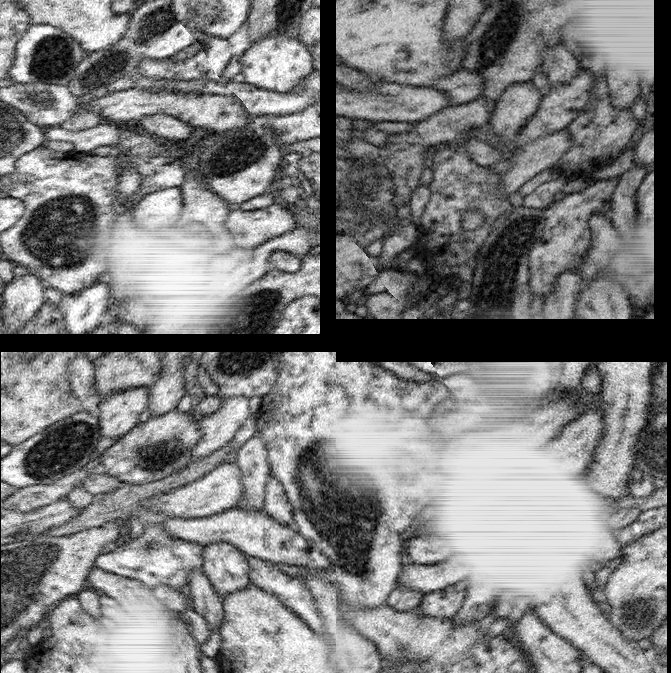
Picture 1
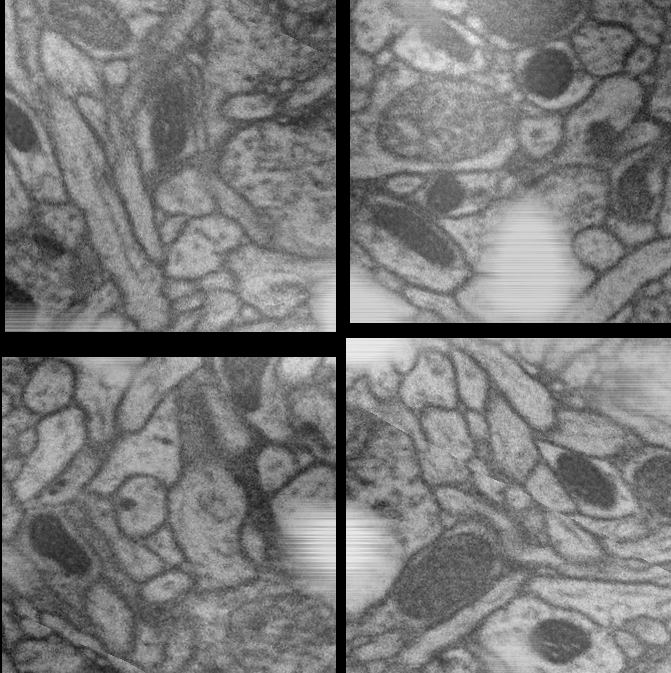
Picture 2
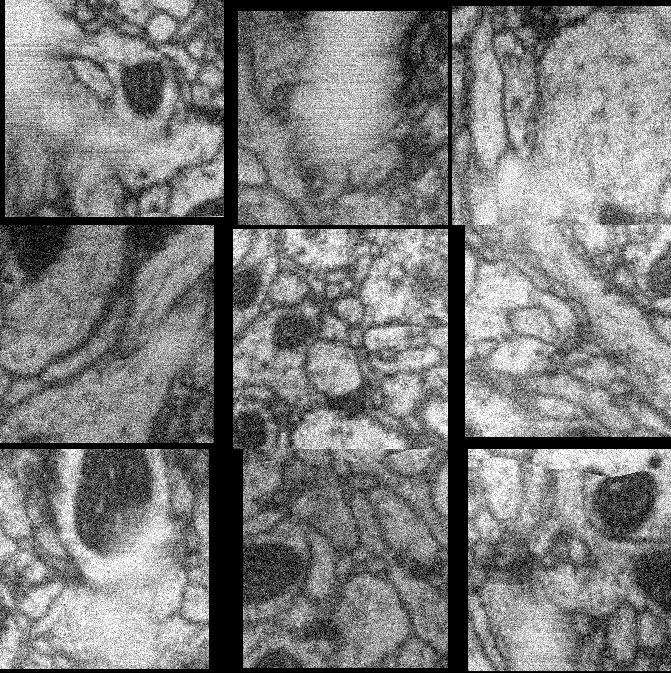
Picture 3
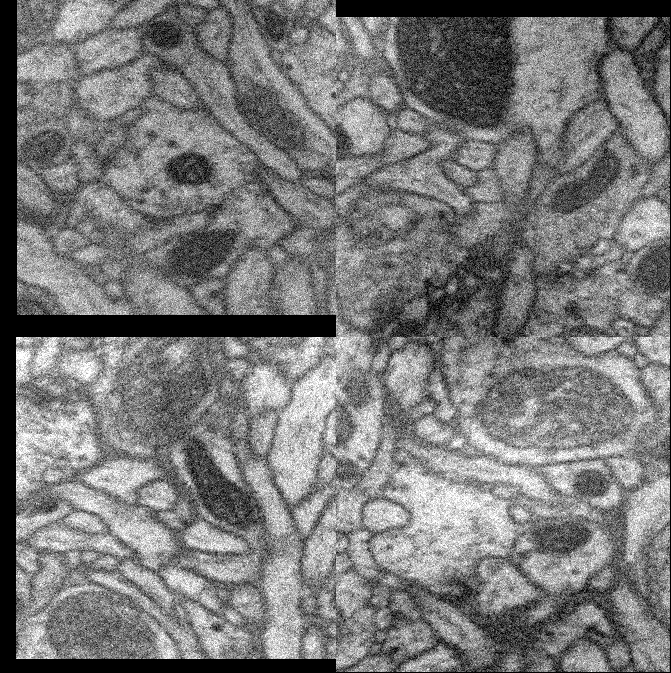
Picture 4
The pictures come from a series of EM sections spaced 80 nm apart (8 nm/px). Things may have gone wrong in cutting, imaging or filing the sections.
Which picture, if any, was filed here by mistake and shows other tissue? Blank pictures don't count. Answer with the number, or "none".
3

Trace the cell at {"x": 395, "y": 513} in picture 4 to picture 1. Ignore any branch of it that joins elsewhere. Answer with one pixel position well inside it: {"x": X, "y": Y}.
{"x": 5, "y": 211}

